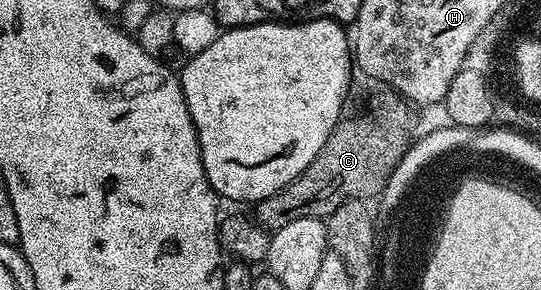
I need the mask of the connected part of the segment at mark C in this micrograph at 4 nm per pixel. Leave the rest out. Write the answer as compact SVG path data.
M383 91L380 97L372 99L367 113L340 120L329 139L325 139L325 147L317 151L317 159L313 159L313 163L309 163L309 167L305 167L297 179L281 187L281 191L254 202L254 220L264 229L274 231L285 227L285 223L293 223L293 219L325 219L331 213L332 206L319 205L322 201L338 203L358 197L378 198L387 180L393 175L394 168L401 163L402 157L412 145L411 112L412 106L398 93Z

